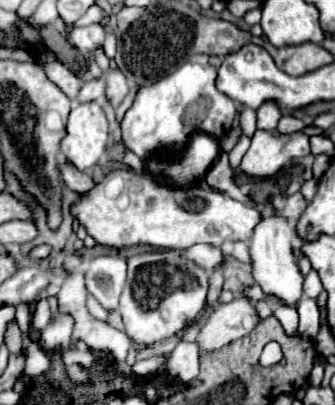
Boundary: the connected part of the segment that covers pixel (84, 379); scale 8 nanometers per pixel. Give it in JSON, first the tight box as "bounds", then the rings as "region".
{"bounds":[65,363,91,385],"region":[[[73,363],[73,365],[67,365],[65,371],[67,371],[67,377],[73,385],[91,385],[91,371],[85,369],[83,365]]]}

